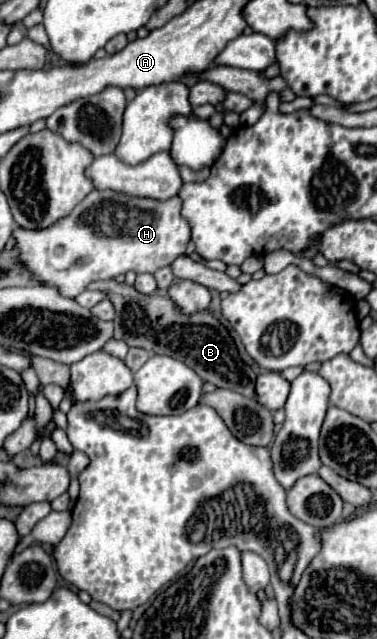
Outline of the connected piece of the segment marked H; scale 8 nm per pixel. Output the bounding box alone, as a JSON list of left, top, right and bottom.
[16,190,190,296]

